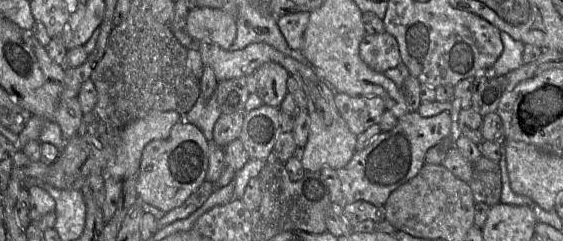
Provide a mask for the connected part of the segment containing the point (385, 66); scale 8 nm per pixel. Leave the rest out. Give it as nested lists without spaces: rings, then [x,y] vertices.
[[[387,32],[367,34],[360,43],[359,55],[370,69],[382,74],[402,61],[396,38]]]

